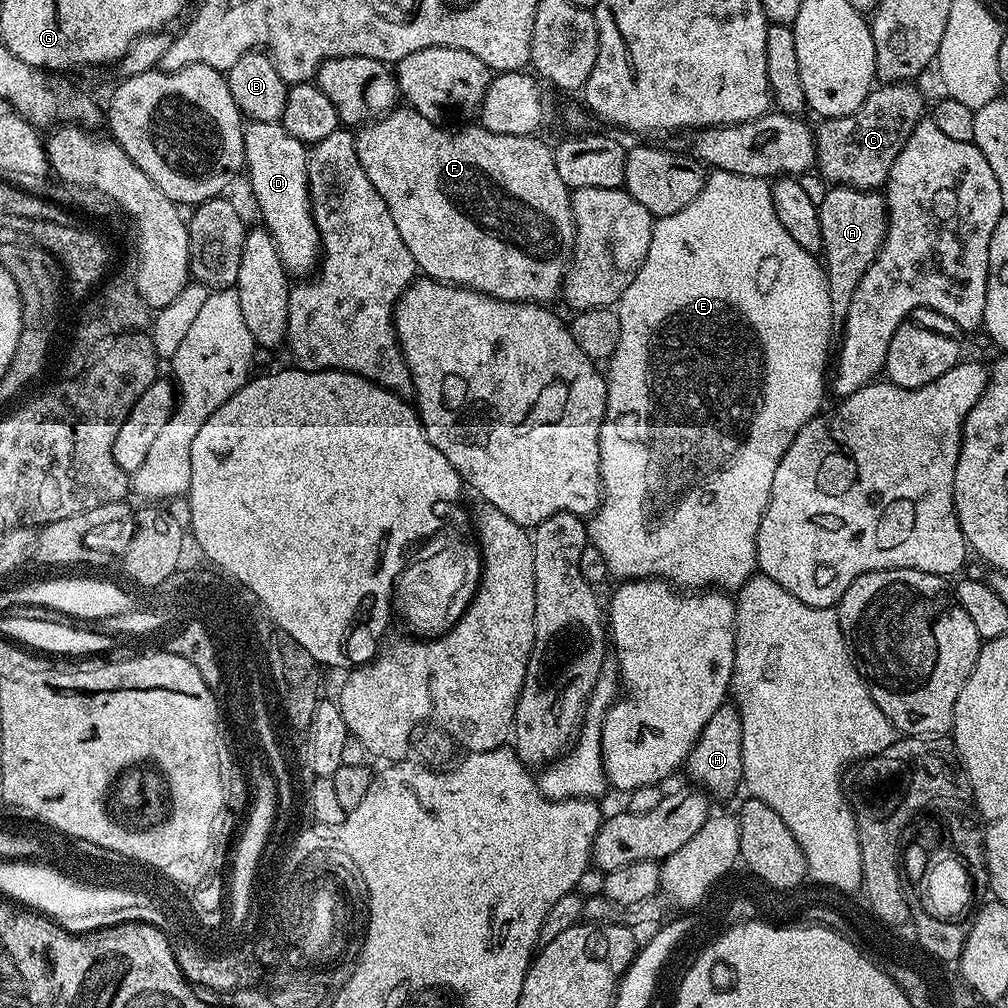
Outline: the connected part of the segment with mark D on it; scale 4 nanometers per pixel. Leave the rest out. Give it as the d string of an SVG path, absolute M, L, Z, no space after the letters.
M254 120L244 125L244 162L246 172L252 175L252 196L260 207L261 218L264 219L261 220L262 227L272 235L274 246L282 258L282 266L292 278L303 277L307 273L304 271L311 264L313 267L321 251L320 231L314 222L312 200L308 196L308 153L306 145L288 133L281 123Z

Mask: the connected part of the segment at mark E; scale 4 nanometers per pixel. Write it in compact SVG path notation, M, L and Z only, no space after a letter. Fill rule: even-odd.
M713 171L705 179L698 198L694 198L694 202L690 202L690 206L682 206L682 210L678 210L669 216L661 216L653 223L650 250L646 254L646 262L642 262L642 266L638 270L634 282L630 282L630 286L626 286L626 290L620 299L618 305L620 313L620 337L618 338L618 346L614 350L612 359L607 361L606 364L608 405L606 406L606 414L604 415L604 425L600 431L600 486L602 495L600 497L600 506L592 513L590 519L587 521L587 526L591 547L597 548L602 554L604 561L608 564L606 571L608 576L620 576L616 578L619 578L621 581L659 578L668 581L669 584L680 590L704 590L707 588L712 590L732 590L728 588L739 590L743 588L745 582L757 571L756 539L758 538L758 526L762 522L762 514L770 502L770 486L774 486L774 470L778 470L778 462L782 462L782 454L786 454L786 450L790 446L790 442L794 442L798 430L802 430L802 426L806 426L806 422L813 420L821 411L820 403L824 400L824 388L826 392L826 373L830 368L828 343L831 342L832 337L834 340L834 331L831 326L830 290L828 289L825 265L819 259L818 261L816 259L817 257L813 253L802 250L802 246L798 246L798 242L794 242L794 238L790 238L790 234L786 234L782 222L778 222L778 214L774 210L769 181L750 178L742 174Z

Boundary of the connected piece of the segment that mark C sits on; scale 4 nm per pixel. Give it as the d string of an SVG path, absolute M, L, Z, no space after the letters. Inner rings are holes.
M884 82L879 86L873 87L869 92L868 97L862 102L862 106L858 106L858 110L849 116L833 116L831 118L824 118L819 121L818 127L815 129L814 135L816 137L816 163L814 165L815 171L820 171L826 179L828 184L842 187L857 188L859 191L871 192L873 190L883 189L884 185L888 183L888 175L890 174L890 166L894 166L894 158L898 158L898 154L902 150L902 146L910 138L910 134L914 130L914 126L922 119L926 112L926 104L924 108L924 100L920 97L920 92L916 89L917 85L912 82Z

